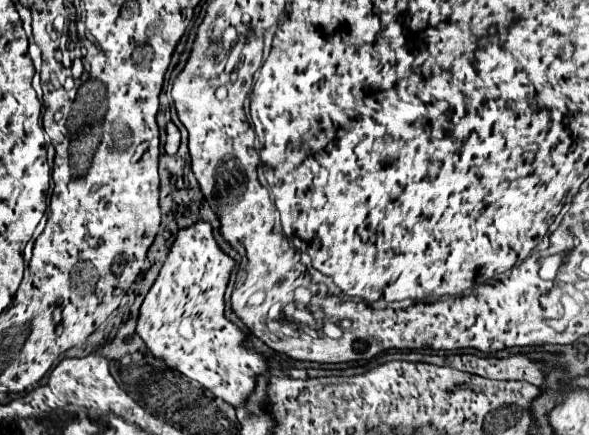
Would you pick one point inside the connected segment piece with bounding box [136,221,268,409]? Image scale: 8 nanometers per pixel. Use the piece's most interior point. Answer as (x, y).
(182, 322)

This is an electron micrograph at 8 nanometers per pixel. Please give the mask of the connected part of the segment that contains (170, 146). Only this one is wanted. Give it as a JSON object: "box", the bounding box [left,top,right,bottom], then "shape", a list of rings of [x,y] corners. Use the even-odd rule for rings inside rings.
{"box":[164,123,180,155],"shape":[[[168,123],[166,133],[168,133],[168,139],[166,139],[164,149],[166,149],[166,153],[168,153],[168,155],[174,155],[174,153],[178,151],[180,145],[180,131],[174,123]]]}

